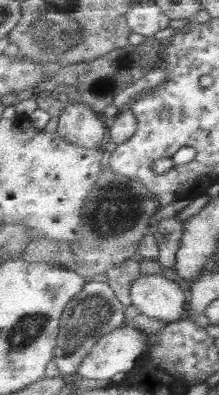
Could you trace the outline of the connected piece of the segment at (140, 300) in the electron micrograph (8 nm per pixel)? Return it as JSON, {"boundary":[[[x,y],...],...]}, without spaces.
{"boundary":[[[139,274],[132,282],[129,295],[138,313],[165,324],[179,322],[186,313],[184,291],[176,281],[166,279],[164,275]]]}

